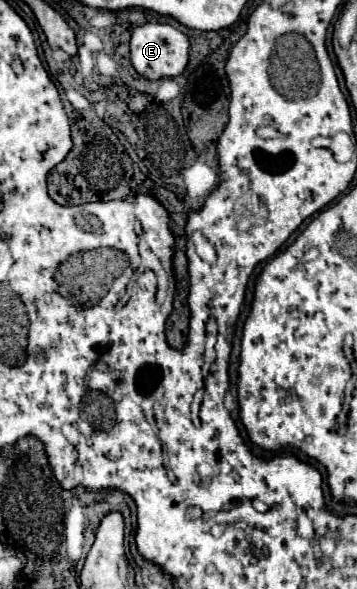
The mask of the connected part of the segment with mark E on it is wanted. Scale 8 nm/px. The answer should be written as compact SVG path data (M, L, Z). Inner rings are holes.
M144 23L132 31L130 37L130 63L146 79L176 77L186 69L188 63L188 37L168 23Z

